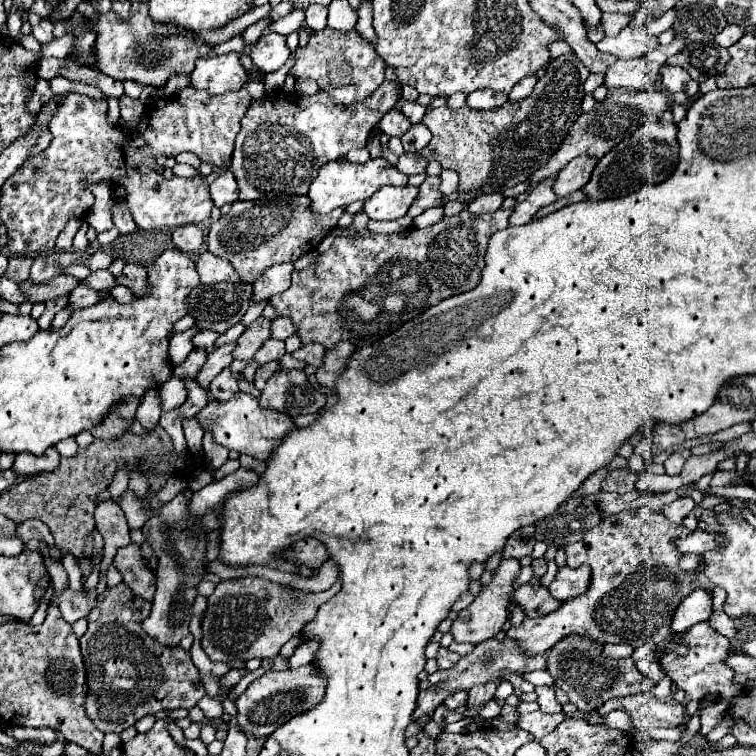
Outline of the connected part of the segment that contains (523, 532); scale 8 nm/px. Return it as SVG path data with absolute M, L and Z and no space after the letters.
M528 525L528 527L522 527L518 529L514 535L510 535L504 551L502 551L502 557L516 557L516 559L522 559L524 555L530 555L532 549L534 549L534 525Z

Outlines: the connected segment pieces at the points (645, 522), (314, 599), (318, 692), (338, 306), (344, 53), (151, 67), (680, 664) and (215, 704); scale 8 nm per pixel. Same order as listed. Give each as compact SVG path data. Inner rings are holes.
M640 507L636 511L624 511L610 517L604 517L602 523L592 527L588 535L580 543L570 543L566 547L568 567L588 565L592 569L592 579L588 591L578 599L564 601L556 611L540 617L540 619L524 619L520 627L508 629L508 635L518 639L528 655L538 655L548 647L554 647L560 639L568 635L584 635L588 639L596 639L600 643L628 643L632 647L640 647L644 643L662 645L670 639L672 631L672 611L692 593L692 573L682 571L678 567L682 553L676 549L676 541L688 537L692 531L684 525L676 525L664 519L662 513L654 513L650 507Z
M240 577L240 579L228 579L228 581L220 581L214 589L214 593L208 597L208 605L204 611L204 619L202 619L202 649L204 653L216 663L228 663L234 659L252 659L250 651L254 649L254 657L258 655L260 649L264 649L266 657L266 649L270 649L270 657L276 657L280 647L292 639L294 635L298 635L298 631L302 629L302 625L306 621L310 621L316 613L316 609L320 607L320 603L326 603L330 597L334 597L340 591L340 583L336 581L328 591L322 593L304 593L304 591L290 591L282 585L276 585L272 581L260 579L260 577Z
M312 665L286 669L286 671L268 671L260 679L252 681L250 687L236 699L238 709L238 727L252 737L268 737L292 715L298 715L314 707L324 697L324 679L314 671Z
M464 209L460 215L442 217L438 223L426 229L408 227L400 233L376 235L368 231L368 215L364 215L364 211L358 211L354 213L352 223L344 227L344 235L338 235L334 239L334 245L326 253L320 253L318 259L306 269L294 271L292 285L286 291L270 297L268 303L276 309L278 315L292 319L304 345L320 343L326 349L332 349L340 339L350 341L354 347L376 343L390 331L396 331L400 323L414 319L438 301L476 287L480 281L480 271L484 267L488 239L492 233L508 227L510 215L512 213L506 209L484 215L472 215Z
M326 27L322 31L316 31L310 37L308 45L294 49L294 65L290 69L290 75L296 79L314 79L320 91L326 91L334 103L352 105L364 101L382 85L384 69L386 63L380 59L380 55L376 55L374 47L356 31L340 33Z
M132 3L130 21L122 21L114 11L92 19L98 39L94 43L94 69L114 79L134 79L144 85L164 85L174 73L192 73L198 57L208 57L206 43L194 43L194 33L170 23L154 23L148 17L146 3Z
M708 621L698 623L696 627L690 627L680 639L672 639L666 645L666 651L660 653L660 665L666 673L666 677L676 683L678 689L686 693L686 701L702 701L710 693L720 693L724 699L732 699L743 690L743 686L734 683L734 671L730 667L724 667L724 659L732 653L730 639L718 633ZM684 645L688 649L686 655L678 655L676 649Z
M202 697L202 699L198 701L198 707L204 711L204 715L206 715L208 719L212 719L212 717L222 717L222 713L224 713L222 703L220 703L220 699L218 699L218 697L216 697L216 699Z

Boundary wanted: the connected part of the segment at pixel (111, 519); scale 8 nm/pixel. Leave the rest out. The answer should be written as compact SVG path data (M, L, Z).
M108 499L96 507L96 527L98 527L100 535L104 537L104 559L100 563L100 573L106 573L116 551L130 543L128 523L126 523L124 511L118 507L118 503Z

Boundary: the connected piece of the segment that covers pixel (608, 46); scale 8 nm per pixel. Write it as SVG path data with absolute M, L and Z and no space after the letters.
M646 25L640 27L624 27L614 37L604 37L600 43L596 43L598 51L606 51L618 59L636 59L648 55L648 51L654 51L658 47L658 35L650 33Z

